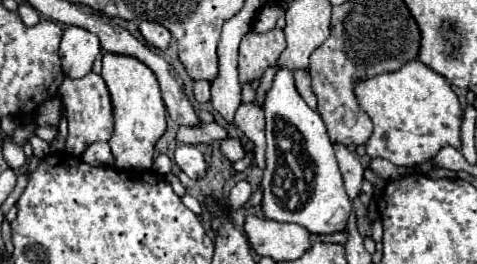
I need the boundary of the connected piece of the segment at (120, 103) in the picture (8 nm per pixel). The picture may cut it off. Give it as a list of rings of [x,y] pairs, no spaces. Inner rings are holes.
[[[104,53],[102,57],[102,79],[108,85],[108,91],[112,95],[112,107],[114,107],[114,135],[108,141],[112,147],[112,153],[116,157],[118,169],[150,169],[152,167],[152,155],[154,145],[166,131],[166,107],[158,89],[156,75],[136,57],[130,55],[118,55],[118,53]]]

